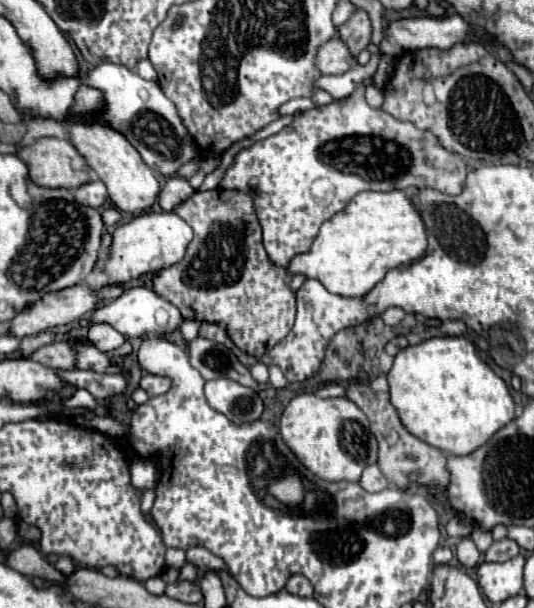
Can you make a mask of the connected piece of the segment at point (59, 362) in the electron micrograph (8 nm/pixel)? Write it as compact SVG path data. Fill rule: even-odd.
M67 342L47 344L47 346L39 348L37 352L33 352L31 358L45 366L55 368L55 370L75 370L77 368L77 356Z

